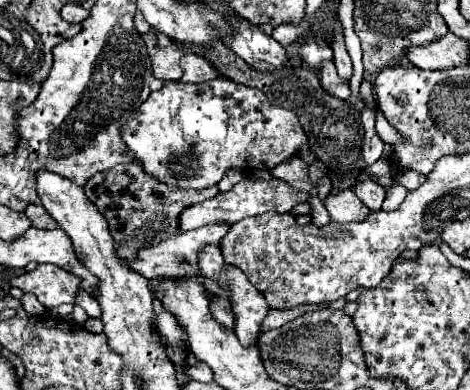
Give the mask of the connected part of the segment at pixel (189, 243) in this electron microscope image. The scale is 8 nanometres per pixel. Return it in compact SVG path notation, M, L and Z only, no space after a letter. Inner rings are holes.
M211 224L211 226L203 226L199 230L191 230L191 232L183 232L183 234L173 234L171 238L159 242L157 246L145 246L137 252L135 260L131 262L131 270L135 270L137 274L145 276L147 280L153 278L173 278L175 274L183 274L183 270L191 270L191 266L195 266L195 270L199 270L197 266L197 254L205 244L217 244L221 242L223 234L229 230L229 226L223 224ZM179 258L187 258L187 266L183 266L183 262L179 262Z

